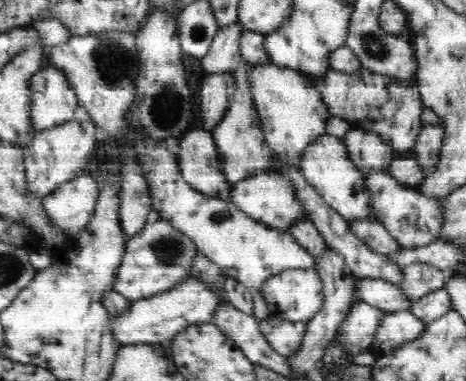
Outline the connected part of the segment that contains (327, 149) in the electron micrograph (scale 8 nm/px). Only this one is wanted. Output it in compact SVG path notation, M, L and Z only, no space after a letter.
M323 134L303 151L299 166L302 176L333 207L348 221L355 219L372 219L370 214L370 196L364 187L364 178L357 168L349 161L346 146L339 137Z

